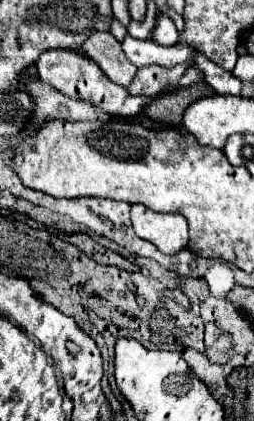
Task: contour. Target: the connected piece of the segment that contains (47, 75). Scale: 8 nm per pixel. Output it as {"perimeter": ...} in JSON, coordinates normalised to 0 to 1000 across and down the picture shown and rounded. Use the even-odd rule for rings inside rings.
{"perimeter":[[[205,116],[205,121],[165,126],[142,145],[142,159],[150,159],[150,183],[197,202],[220,202],[252,226],[354,240],[402,264],[465,273],[465,278],[520,278],[551,268],[575,249],[591,249],[591,240],[606,240],[606,230],[520,230],[512,221],[496,221],[480,202],[441,197],[370,145],[268,116]]]}

